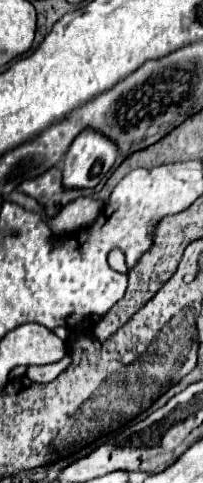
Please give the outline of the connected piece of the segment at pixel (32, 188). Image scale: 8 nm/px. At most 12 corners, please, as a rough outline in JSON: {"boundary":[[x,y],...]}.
{"boundary":[[58,167],[26,179],[20,189],[42,203],[48,215],[98,189],[62,187]]}

